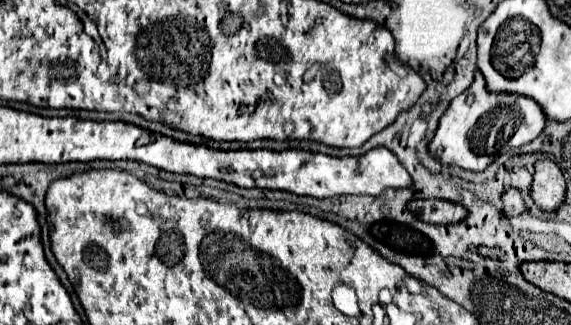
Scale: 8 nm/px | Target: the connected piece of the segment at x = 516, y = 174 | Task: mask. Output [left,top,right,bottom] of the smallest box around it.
[511,168,531,192]

